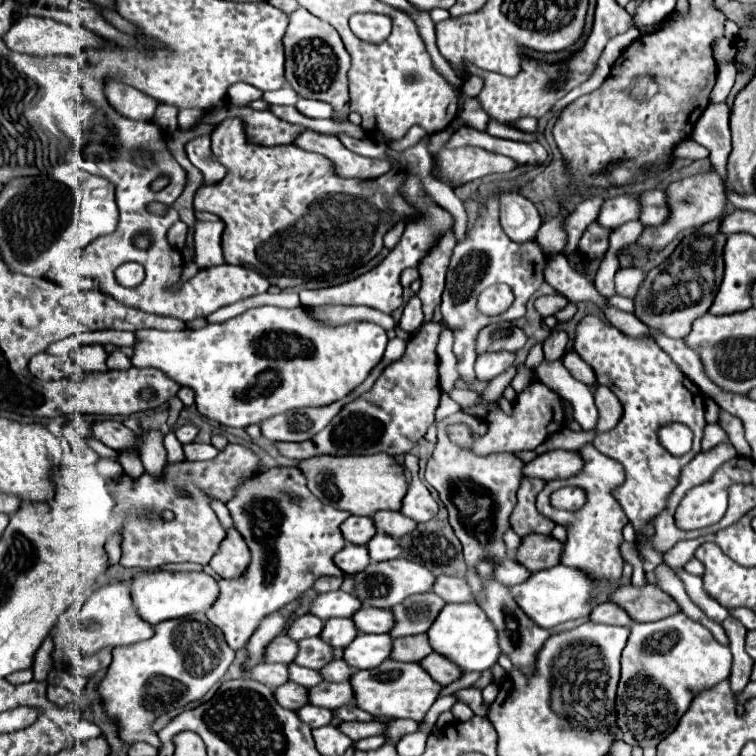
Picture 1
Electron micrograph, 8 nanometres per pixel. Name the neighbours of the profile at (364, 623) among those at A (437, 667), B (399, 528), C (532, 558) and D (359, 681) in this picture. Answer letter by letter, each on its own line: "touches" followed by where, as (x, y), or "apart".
A: apart
B: apart
C: apart
D: apart

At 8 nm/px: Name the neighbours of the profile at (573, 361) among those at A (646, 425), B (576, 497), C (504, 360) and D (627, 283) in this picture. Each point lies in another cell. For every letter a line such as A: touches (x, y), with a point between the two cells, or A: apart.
A: touches (585, 363)
B: apart
C: apart
D: apart

